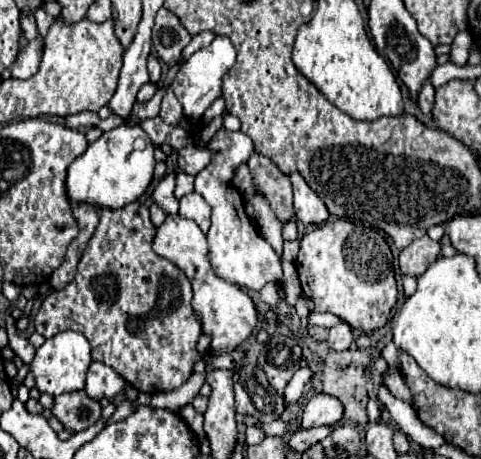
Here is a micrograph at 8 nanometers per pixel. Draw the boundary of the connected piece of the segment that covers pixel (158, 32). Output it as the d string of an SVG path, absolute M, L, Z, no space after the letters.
M165 8L157 12L153 26L153 48L157 56L167 64L175 66L181 58L181 50L191 42L189 32L181 26L177 16Z

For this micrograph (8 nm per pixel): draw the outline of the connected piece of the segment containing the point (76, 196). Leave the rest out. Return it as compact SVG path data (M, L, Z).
M117 126L103 132L99 140L69 166L67 170L67 196L73 204L91 204L97 210L121 210L123 206L139 200L153 180L153 142L141 126Z

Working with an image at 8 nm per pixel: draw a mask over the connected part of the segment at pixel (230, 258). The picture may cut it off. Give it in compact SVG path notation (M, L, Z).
M219 130L213 140L207 144L209 150L217 150L211 164L201 170L195 178L195 192L205 198L205 202L211 206L211 226L207 232L209 242L209 260L213 270L227 282L233 282L237 286L261 290L267 282L279 282L281 278L281 262L279 256L273 252L269 242L257 234L255 224L247 218L243 198L241 194L231 188L231 178L235 172L235 166L249 160L253 154L253 142L243 132L227 132Z

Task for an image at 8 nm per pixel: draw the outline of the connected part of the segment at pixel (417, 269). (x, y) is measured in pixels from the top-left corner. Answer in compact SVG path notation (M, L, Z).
M429 236L413 240L409 246L405 246L399 254L399 268L405 276L421 276L427 266L437 260L441 254L439 242L431 240Z

